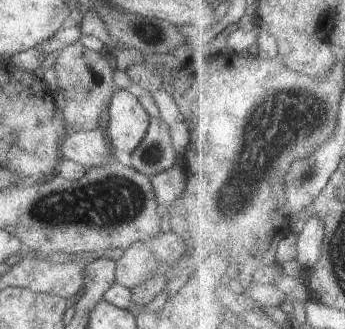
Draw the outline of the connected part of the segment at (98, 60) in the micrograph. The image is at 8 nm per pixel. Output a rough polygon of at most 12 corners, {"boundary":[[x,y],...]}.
{"boundary":[[66,43],[53,68],[65,124],[100,127],[116,90],[113,61]]}

